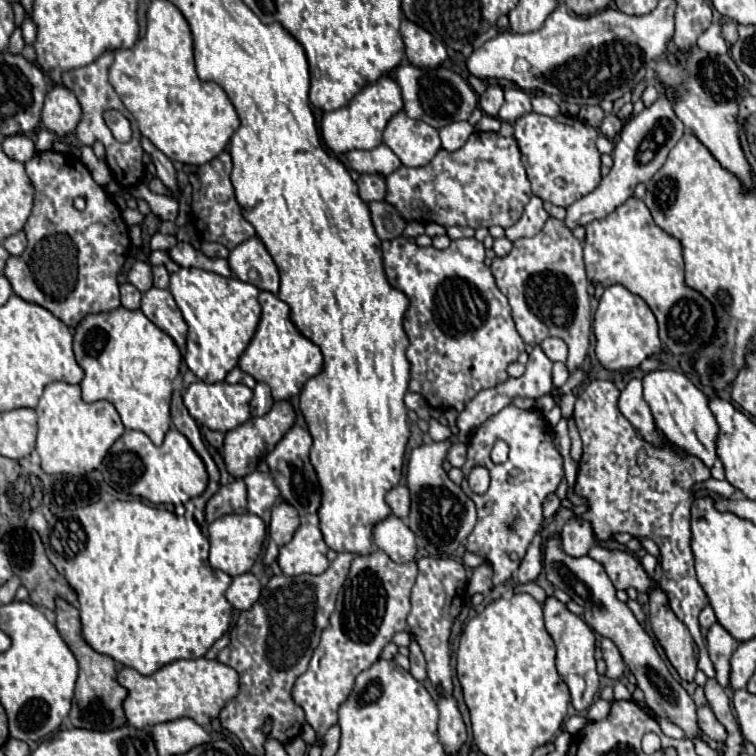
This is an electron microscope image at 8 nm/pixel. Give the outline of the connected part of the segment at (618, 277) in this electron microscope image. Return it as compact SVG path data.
M628 198L628 202L624 202L622 206L618 206L612 214L608 214L608 216L602 218L602 220L594 220L594 222L590 222L590 224L586 226L584 262L586 262L588 280L590 280L594 286L596 286L596 284L602 284L604 288L608 288L608 286L620 284L620 286L624 286L626 290L630 290L632 294L640 296L640 298L652 308L652 312L654 312L654 316L656 316L656 320L658 320L658 326L660 326L660 338L662 338L662 342L666 344L666 348L668 348L672 354L692 354L692 352L698 350L704 342L710 340L710 336L712 336L712 332L714 332L714 314L712 314L712 306L710 306L710 302L708 302L704 296L700 296L698 292L690 290L690 288L684 284L684 262L682 262L682 248L680 248L680 242L678 242L676 238L668 236L666 232L662 232L662 230L654 224L654 220L652 220L652 216L650 216L650 212L648 212L648 208L646 208L646 204L644 204L642 200L638 200L638 198Z

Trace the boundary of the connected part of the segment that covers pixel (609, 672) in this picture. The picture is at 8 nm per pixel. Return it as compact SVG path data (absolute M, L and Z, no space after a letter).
M602 638L600 648L602 648L604 662L606 662L606 676L608 676L608 678L614 678L614 680L620 678L620 676L624 674L626 664L624 664L624 660L622 660L622 656L620 656L616 644L614 644L612 640L608 640L608 638Z

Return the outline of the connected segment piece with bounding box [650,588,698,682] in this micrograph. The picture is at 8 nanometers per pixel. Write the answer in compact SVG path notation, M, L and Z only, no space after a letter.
M662 590L650 592L650 624L658 644L664 648L666 658L676 668L678 676L686 682L694 682L696 668L696 642L688 628L676 618L668 606L668 598Z

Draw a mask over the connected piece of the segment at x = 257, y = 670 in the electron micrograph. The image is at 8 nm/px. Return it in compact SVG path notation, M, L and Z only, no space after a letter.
M340 552L338 558L328 566L328 570L324 574L318 574L318 576L312 576L312 574L272 576L270 582L262 588L258 602L250 610L240 612L236 626L230 630L230 644L218 654L218 660L222 664L234 668L240 674L240 692L236 698L226 702L226 706L220 712L220 722L226 730L234 732L240 738L240 742L248 754L264 754L264 740L268 736L262 734L262 724L264 724L266 716L272 716L272 720L274 720L274 728L272 728L270 736L280 740L282 744L286 744L288 740L292 740L300 734L300 728L304 722L304 710L292 702L290 690L294 686L294 680L306 672L310 656L312 656L314 648L318 646L320 632L328 626L328 618L334 610L336 594L348 576L350 562L352 562L352 554Z

